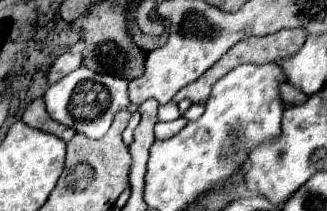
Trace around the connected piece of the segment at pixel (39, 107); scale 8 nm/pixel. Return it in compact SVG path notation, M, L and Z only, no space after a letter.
M35 98L27 110L23 112L21 120L31 126L31 128L37 128L37 130L43 130L43 132L49 132L49 134L55 134L59 136L61 140L69 142L73 136L75 136L75 128L67 128L55 120L51 120L51 116L45 112L45 102L43 98Z

